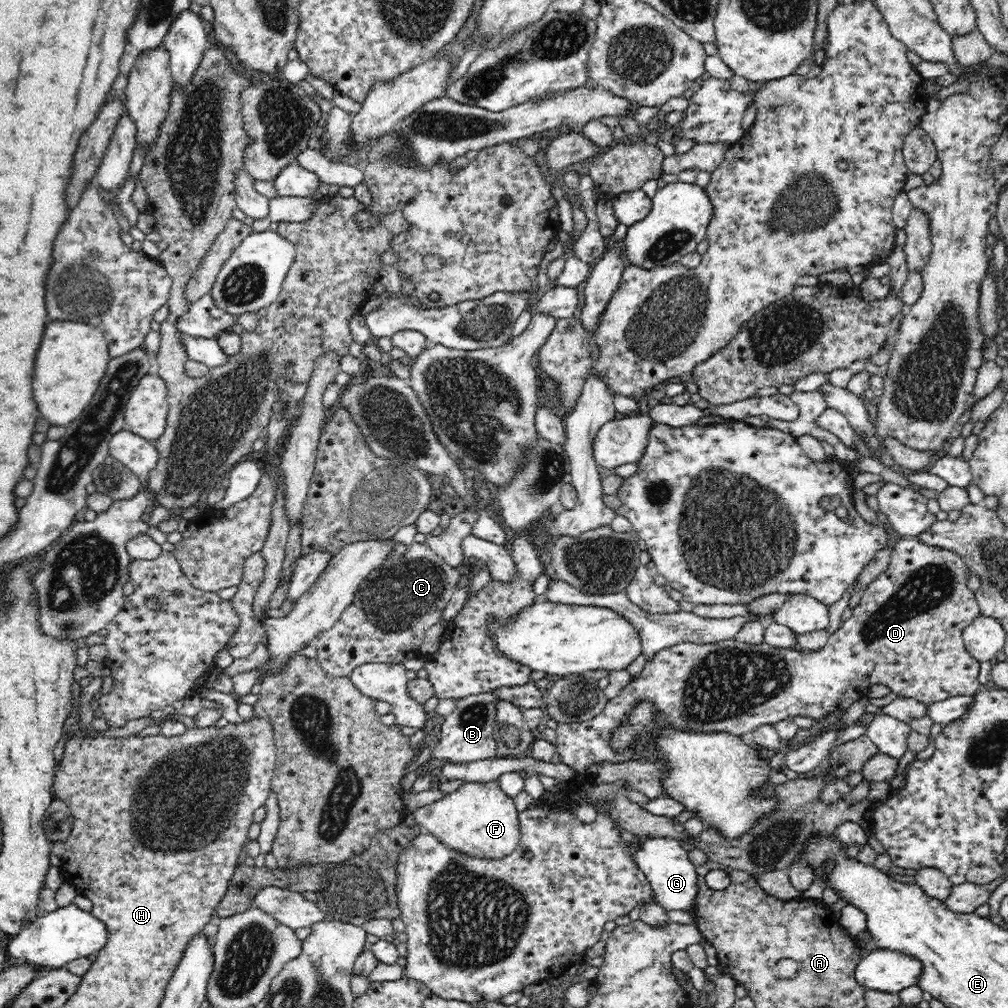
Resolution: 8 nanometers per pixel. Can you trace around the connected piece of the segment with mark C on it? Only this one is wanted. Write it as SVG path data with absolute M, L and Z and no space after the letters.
M413 542L408 545L405 554L390 555L361 584L354 601L343 611L336 625L314 642L319 664L332 677L348 677L358 665L370 662L403 664L407 660L421 657L419 650L425 639L424 632L441 620L444 608L458 589L459 578L458 570L446 564L425 543Z

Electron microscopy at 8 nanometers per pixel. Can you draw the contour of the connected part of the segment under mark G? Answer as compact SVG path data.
M640 835L639 844L635 842L626 842L628 853L632 853L632 861L636 863L637 868L639 868L645 877L649 880L650 886L652 887L652 898L650 902L656 902L662 905L667 911L681 911L690 910L693 912L693 917L695 918L695 898L698 894L697 887L697 869L694 868L692 862L688 858L688 851L682 849L678 844L678 840L670 837L648 837L646 835Z

